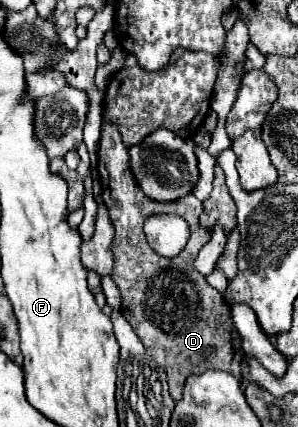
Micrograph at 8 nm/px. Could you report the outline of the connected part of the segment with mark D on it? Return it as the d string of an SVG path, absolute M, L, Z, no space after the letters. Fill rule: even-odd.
M114 125L104 127L98 149L98 171L104 189L104 205L114 225L114 241L110 247L114 267L110 277L120 289L120 311L140 337L150 357L154 357L154 361L158 361L158 365L166 369L170 397L174 401L180 401L186 377L192 373L204 373L208 369L228 371L238 381L242 381L240 363L244 359L244 353L242 341L238 341L238 333L234 333L230 321L230 307L226 305L222 295L212 285L208 285L204 275L194 269L198 251L210 241L208 229L198 221L202 203L192 193L176 203L158 203L148 199L142 189L138 189L138 183L130 173L128 149L126 145L122 145L120 133L118 129L114 129ZM160 213L170 213L186 219L192 231L186 249L174 259L156 255L156 251L148 247L146 235L142 231L144 221Z

